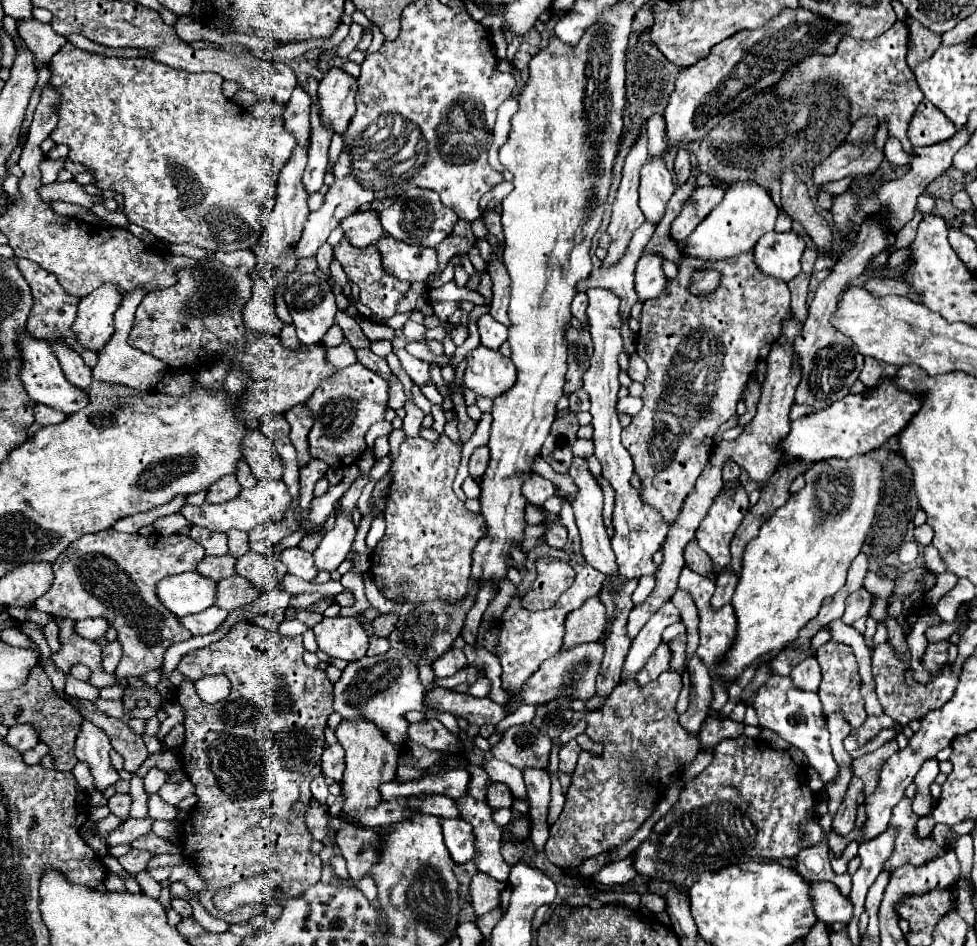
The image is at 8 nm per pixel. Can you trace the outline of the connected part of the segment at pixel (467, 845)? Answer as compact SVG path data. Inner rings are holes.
M442 819L440 825L444 827L444 845L454 863L466 863L474 857L474 835L472 825L464 823L462 819Z

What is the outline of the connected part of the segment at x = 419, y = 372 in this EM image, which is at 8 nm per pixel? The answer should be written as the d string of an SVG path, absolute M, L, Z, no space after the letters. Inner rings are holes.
M394 349L394 353L396 353L396 357L400 359L404 371L410 375L410 379L412 379L420 389L422 389L424 385L432 383L430 365L428 365L428 363L424 363L424 361L420 361L420 359L416 359L416 357L412 357L406 349Z

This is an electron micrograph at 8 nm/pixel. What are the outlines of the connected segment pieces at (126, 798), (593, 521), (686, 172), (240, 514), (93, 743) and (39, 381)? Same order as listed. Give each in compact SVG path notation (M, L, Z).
M116 793L114 797L108 799L108 807L110 811L120 817L122 821L128 819L128 813L130 813L130 805L132 805L132 797L130 795L122 795L122 793Z
M572 459L572 467L570 467L570 475L574 479L574 483L578 485L580 493L576 499L572 499L572 509L576 515L576 525L580 531L580 541L582 541L582 553L588 565L592 565L596 571L604 573L604 575L616 575L616 559L610 547L610 537L606 535L606 529L602 525L602 501L604 501L604 493L598 487L596 479L592 477L592 473L588 471L586 459Z
M680 149L676 155L674 173L676 173L676 179L680 185L688 181L688 177L690 177L690 153L686 149Z
M262 479L256 483L252 489L242 489L240 495L232 501L224 503L204 503L200 507L196 505L184 505L180 509L180 515L184 515L192 525L206 527L210 531L226 533L230 529L240 529L240 531L252 531L256 525L264 525L270 521L280 521L284 517L284 511L288 509L292 497L288 493L288 487L282 479Z
M82 721L80 733L76 737L76 757L90 765L96 787L113 785L120 779L116 769L110 765L108 751L112 749L108 735L90 721Z
M28 331L18 333L16 341L18 341L18 349L22 353L20 381L26 389L26 393L36 403L44 403L62 413L76 413L88 405L88 395L84 395L80 389L76 389L72 383L68 383L68 379L64 377L64 371L60 371L60 363L56 359L56 355L52 355L52 345L48 345L46 341L38 341L36 337L30 337Z

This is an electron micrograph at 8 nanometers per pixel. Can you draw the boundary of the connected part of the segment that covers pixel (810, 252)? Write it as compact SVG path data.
M806 249L806 251L804 251L804 255L802 255L802 271L804 271L806 275L812 275L816 257L818 257L818 251L816 251L816 249Z

